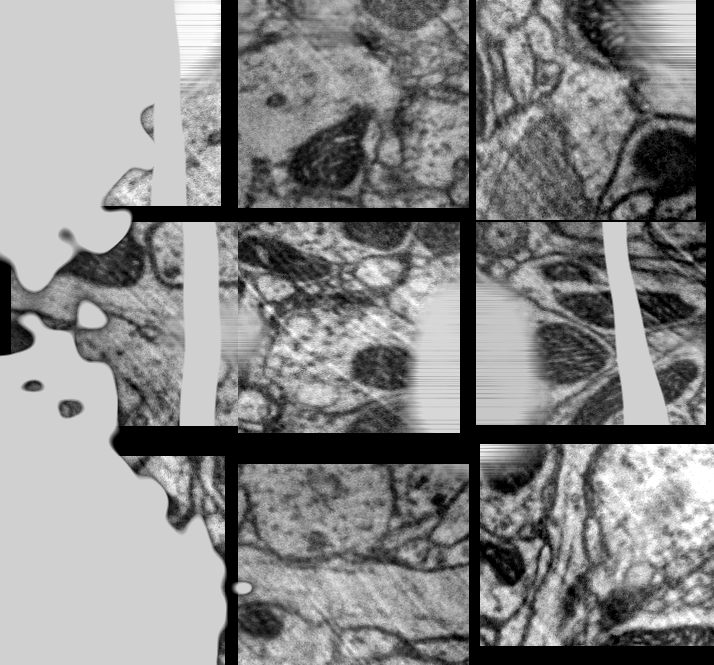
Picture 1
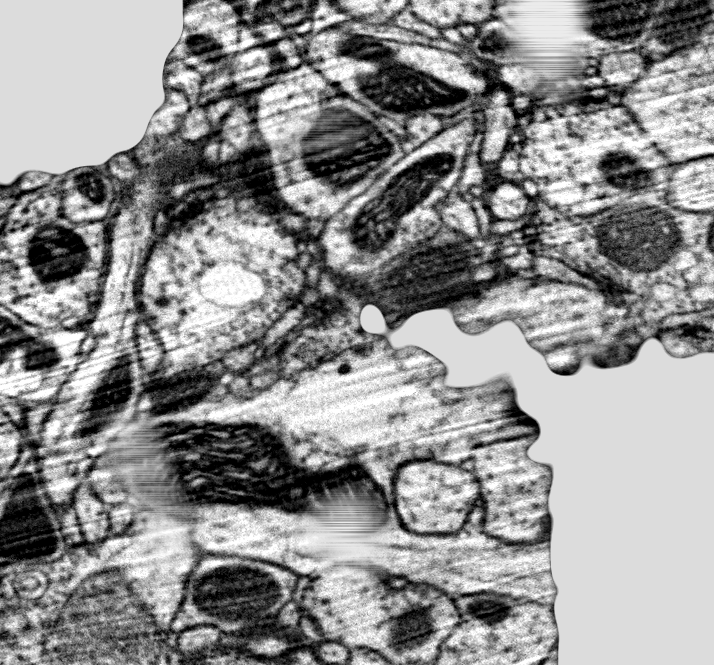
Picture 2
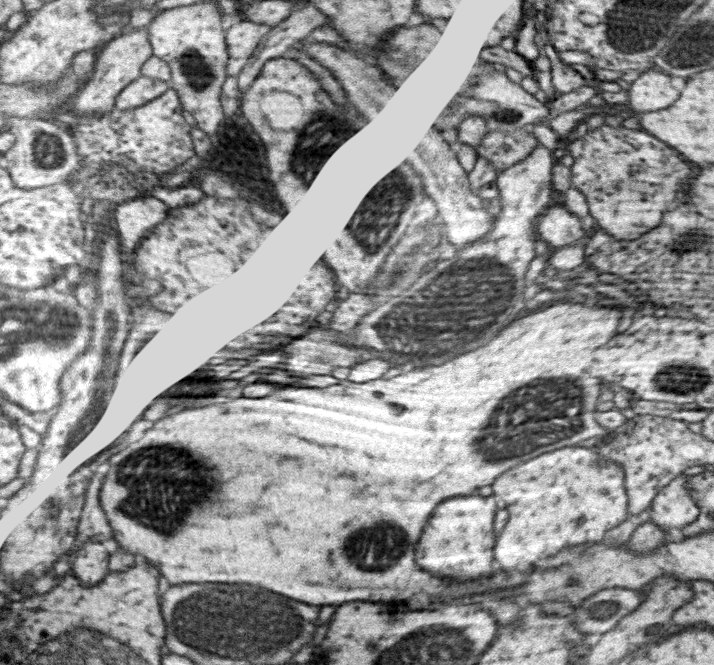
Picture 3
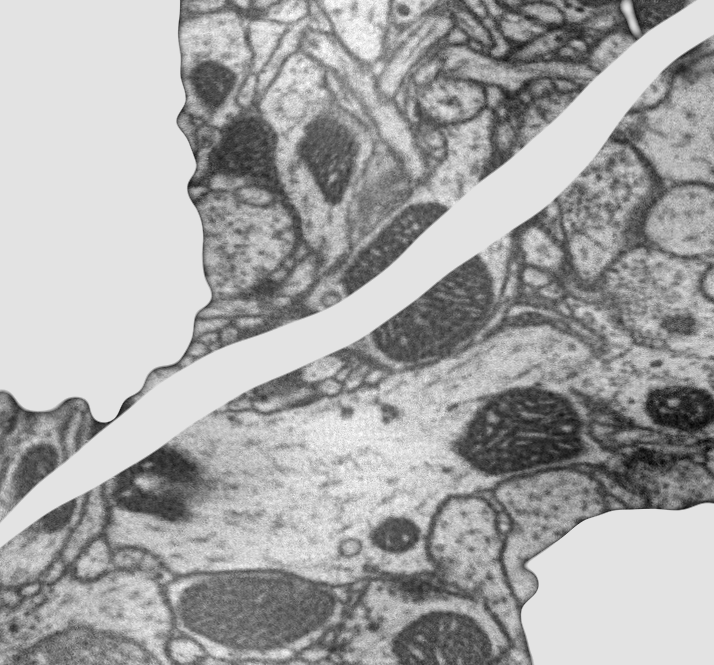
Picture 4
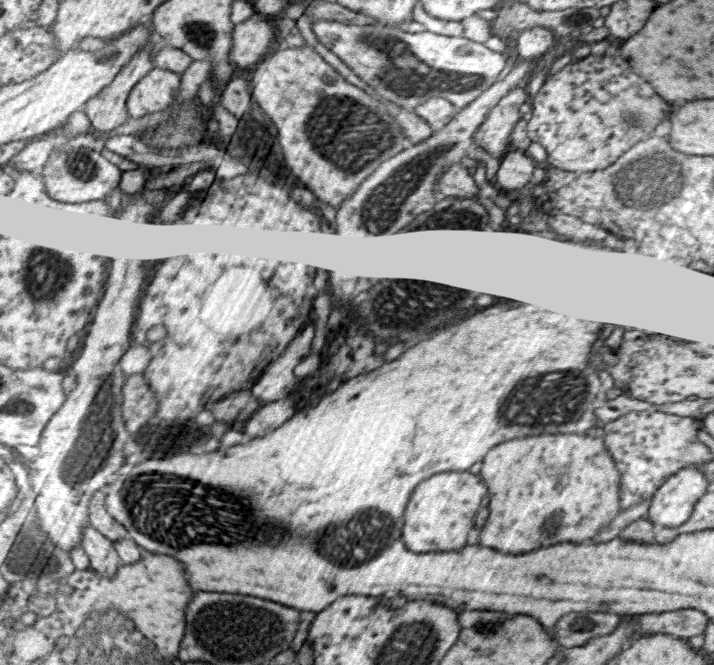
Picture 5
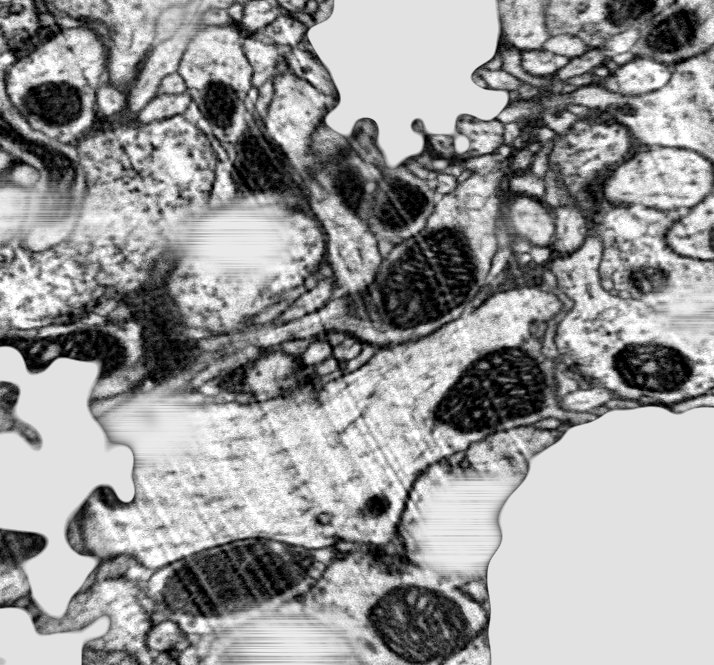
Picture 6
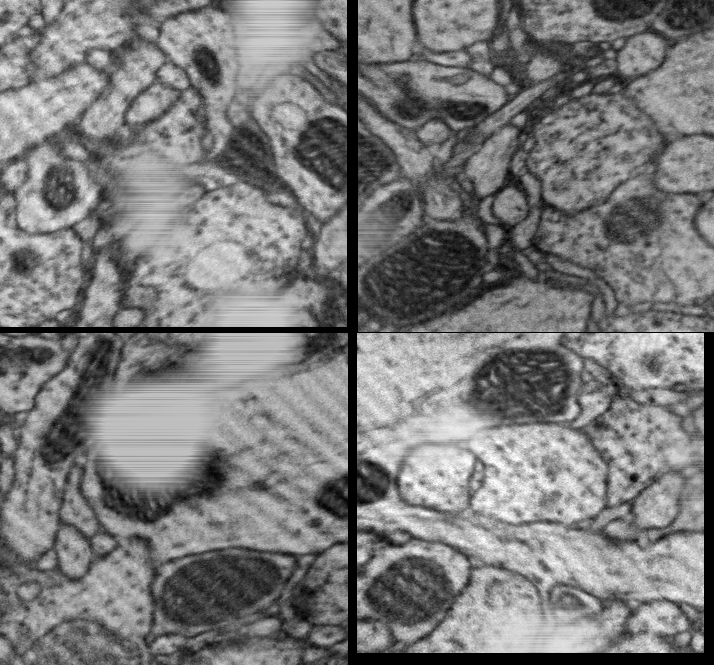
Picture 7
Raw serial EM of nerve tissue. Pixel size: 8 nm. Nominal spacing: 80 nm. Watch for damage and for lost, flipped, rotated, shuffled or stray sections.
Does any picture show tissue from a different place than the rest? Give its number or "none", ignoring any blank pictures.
none

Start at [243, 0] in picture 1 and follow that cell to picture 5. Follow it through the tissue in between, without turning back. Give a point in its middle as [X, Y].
[454, 183]

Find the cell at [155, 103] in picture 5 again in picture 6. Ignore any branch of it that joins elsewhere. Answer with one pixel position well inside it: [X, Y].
[163, 106]

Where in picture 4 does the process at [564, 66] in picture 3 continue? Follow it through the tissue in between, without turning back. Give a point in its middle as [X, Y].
[518, 29]

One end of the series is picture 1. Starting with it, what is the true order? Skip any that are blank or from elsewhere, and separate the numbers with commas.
1, 2, 5, 7, 3, 4, 6

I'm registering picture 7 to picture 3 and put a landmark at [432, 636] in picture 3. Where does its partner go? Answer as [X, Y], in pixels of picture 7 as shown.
[417, 567]

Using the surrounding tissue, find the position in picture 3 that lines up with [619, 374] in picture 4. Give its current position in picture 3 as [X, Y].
[629, 347]

